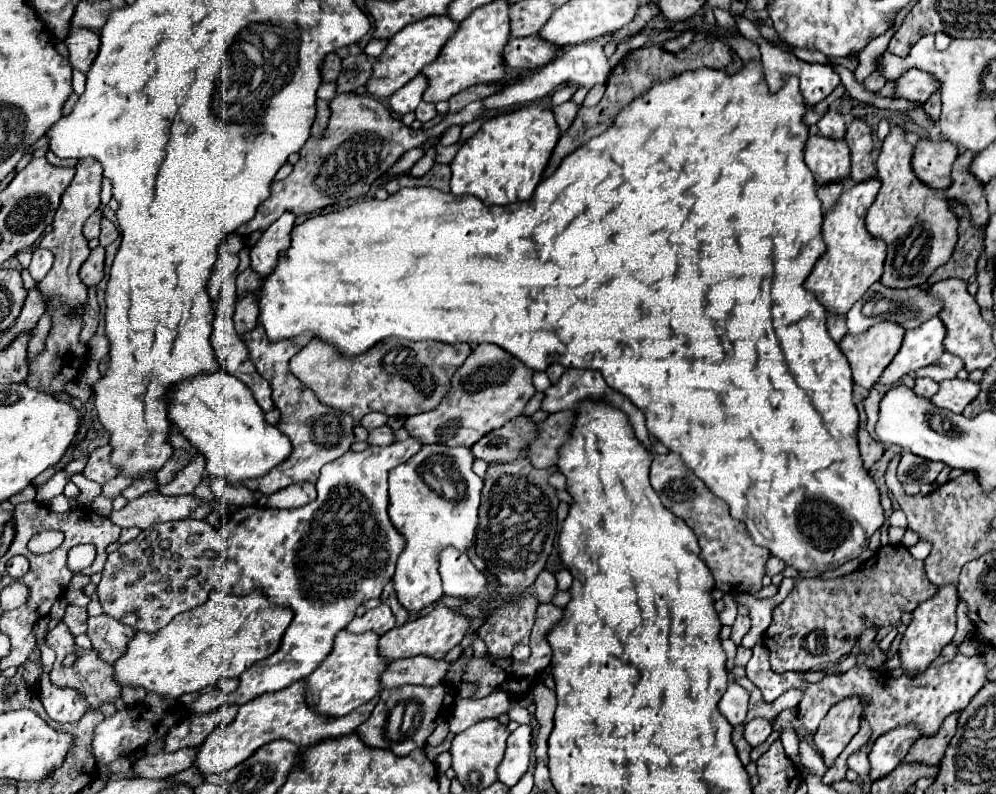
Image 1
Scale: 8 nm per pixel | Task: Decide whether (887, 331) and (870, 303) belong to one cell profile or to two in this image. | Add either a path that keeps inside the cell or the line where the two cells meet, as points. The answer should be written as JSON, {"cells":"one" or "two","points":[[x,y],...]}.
{"cells":"two","points":[[848,333],[861,335],[871,326],[886,321],[900,324],[906,331]]}

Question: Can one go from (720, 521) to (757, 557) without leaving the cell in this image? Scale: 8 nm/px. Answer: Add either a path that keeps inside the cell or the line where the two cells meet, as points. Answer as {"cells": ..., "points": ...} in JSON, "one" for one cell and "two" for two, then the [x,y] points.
{"cells":"one","points":[[738,537]]}

